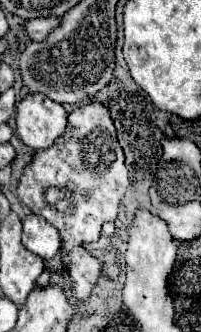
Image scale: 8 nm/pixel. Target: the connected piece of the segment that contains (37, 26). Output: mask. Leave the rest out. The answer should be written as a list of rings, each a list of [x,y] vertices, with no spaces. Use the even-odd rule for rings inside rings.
[[[60,16],[54,18],[36,18],[36,20],[28,20],[26,22],[26,34],[30,36],[30,40],[44,40],[52,34],[52,30],[58,28],[60,24]]]

